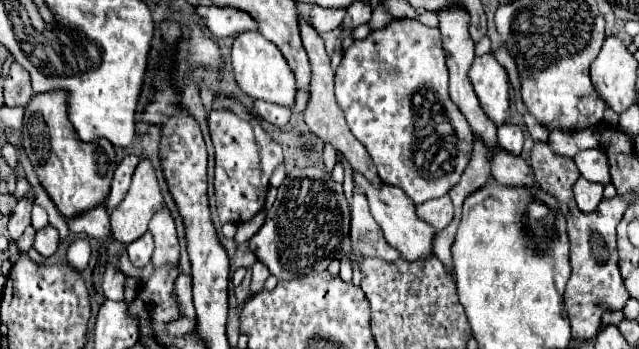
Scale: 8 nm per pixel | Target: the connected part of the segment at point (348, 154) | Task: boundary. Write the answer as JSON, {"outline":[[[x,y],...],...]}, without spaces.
{"outline":[[[298,16],[298,26],[300,26],[300,38],[302,38],[302,44],[308,52],[308,58],[310,58],[310,66],[312,66],[312,88],[310,88],[310,102],[304,110],[304,120],[310,128],[312,134],[316,134],[318,138],[322,138],[324,142],[330,142],[356,170],[362,170],[366,174],[366,178],[370,178],[370,182],[380,182],[378,178],[378,172],[374,170],[374,162],[370,158],[370,154],[366,152],[364,144],[358,142],[354,138],[354,134],[350,132],[348,124],[346,124],[346,118],[342,114],[342,110],[338,108],[336,104],[336,98],[334,98],[334,72],[330,68],[330,58],[324,50],[324,40],[320,38],[320,34],[302,18]]]}

